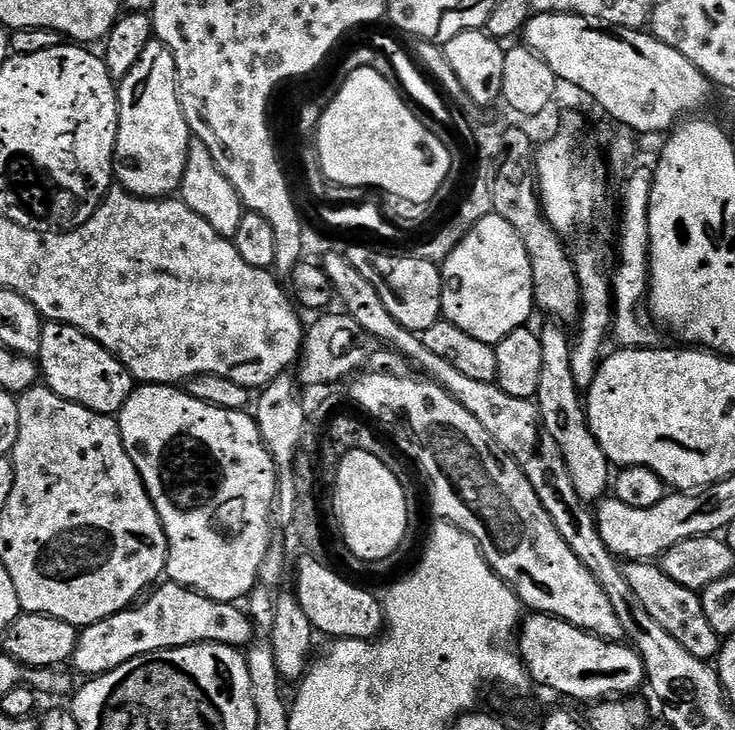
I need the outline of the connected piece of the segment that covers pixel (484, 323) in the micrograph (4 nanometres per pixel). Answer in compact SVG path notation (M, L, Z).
M498 215L487 216L462 238L462 242L446 258L442 265L444 285L442 286L443 319L454 322L458 330L466 330L466 334L478 338L478 342L486 342L493 346L505 340L514 330L525 327L529 323L534 305L532 303L532 271L530 258L526 254L526 246L522 246L522 238L518 238L518 230L506 222L506 218Z

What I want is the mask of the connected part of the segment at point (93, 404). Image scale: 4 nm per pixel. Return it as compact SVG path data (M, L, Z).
M45 323L38 363L43 383L54 394L103 416L115 417L120 413L134 387L132 375L117 356L69 324Z

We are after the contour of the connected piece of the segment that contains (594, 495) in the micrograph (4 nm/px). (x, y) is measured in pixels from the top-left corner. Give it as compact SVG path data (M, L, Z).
M548 322L538 335L542 342L542 375L538 382L538 390L534 397L540 407L542 422L546 422L546 430L550 430L550 438L558 442L558 450L566 458L566 466L570 470L570 478L574 481L574 490L585 502L599 502L605 499L610 488L610 465L602 446L598 446L598 438L588 425L588 413L582 399L582 389L574 382L574 370L570 370L572 346L570 336L563 327L555 322Z

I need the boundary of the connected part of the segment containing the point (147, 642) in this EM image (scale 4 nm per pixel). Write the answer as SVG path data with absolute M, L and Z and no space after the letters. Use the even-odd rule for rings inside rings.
M161 583L143 602L83 629L70 661L71 667L76 667L81 677L91 678L130 662L130 658L191 644L229 644L232 648L243 649L253 643L254 625L247 611L236 607L240 606L211 600L180 584Z

